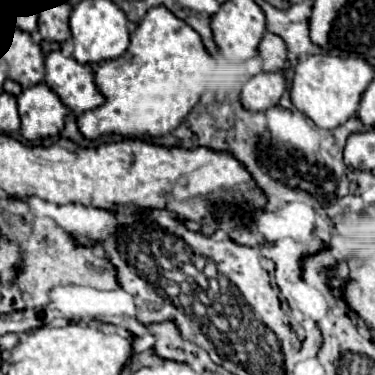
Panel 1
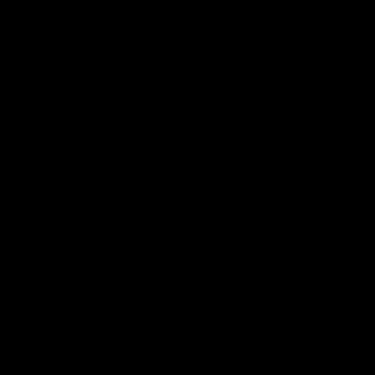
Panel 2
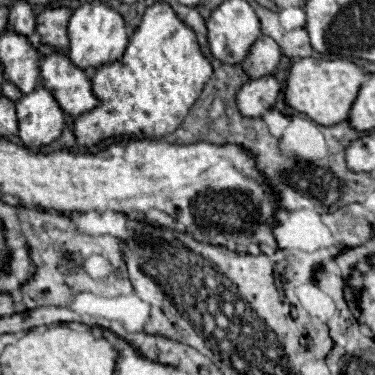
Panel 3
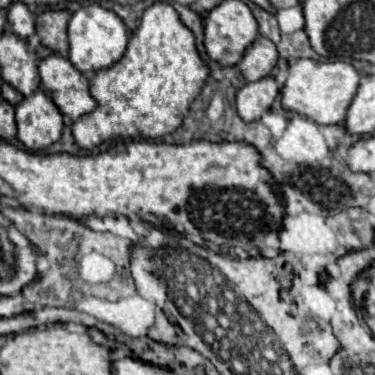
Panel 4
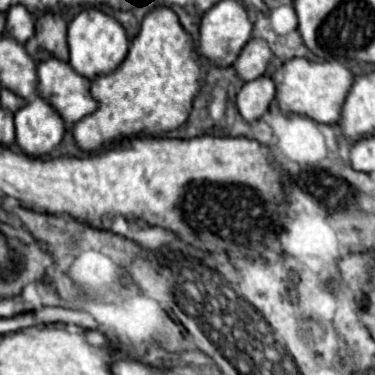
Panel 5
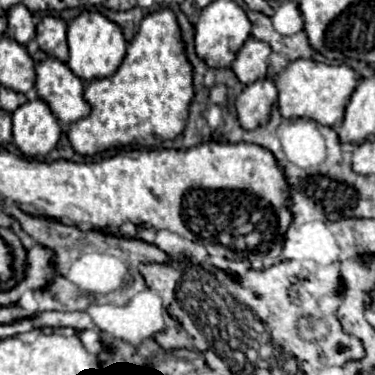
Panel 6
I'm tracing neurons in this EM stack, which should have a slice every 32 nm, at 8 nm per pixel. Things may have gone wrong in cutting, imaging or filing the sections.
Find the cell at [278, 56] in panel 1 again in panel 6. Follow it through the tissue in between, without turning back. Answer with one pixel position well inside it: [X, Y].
[251, 65]

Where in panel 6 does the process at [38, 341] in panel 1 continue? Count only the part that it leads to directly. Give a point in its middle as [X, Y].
[36, 372]

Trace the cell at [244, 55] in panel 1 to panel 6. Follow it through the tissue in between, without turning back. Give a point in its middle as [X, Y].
[220, 29]

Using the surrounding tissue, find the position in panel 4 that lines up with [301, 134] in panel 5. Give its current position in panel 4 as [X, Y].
[300, 136]

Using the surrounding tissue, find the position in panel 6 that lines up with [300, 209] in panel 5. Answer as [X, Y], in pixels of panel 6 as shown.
[296, 212]

